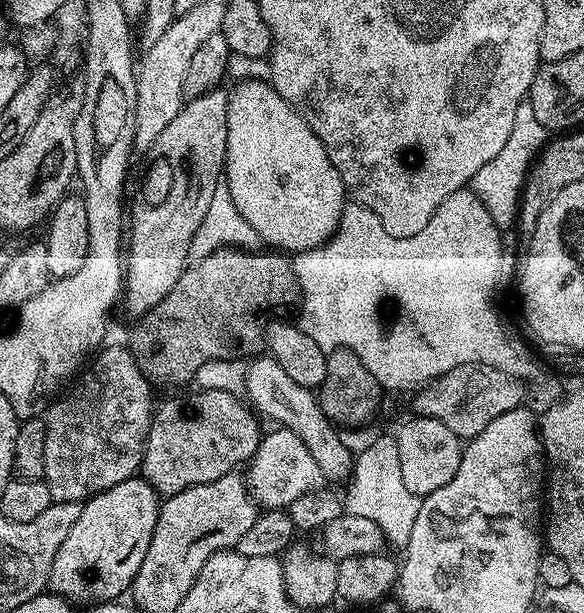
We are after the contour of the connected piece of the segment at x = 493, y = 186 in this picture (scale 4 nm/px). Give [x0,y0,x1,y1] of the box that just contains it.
[469,100,549,232]

